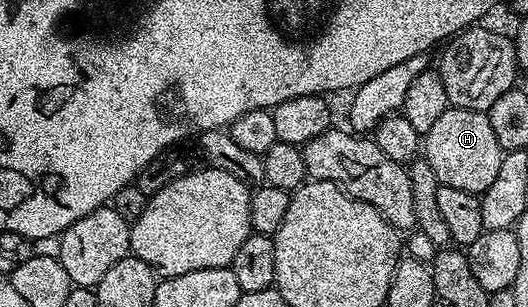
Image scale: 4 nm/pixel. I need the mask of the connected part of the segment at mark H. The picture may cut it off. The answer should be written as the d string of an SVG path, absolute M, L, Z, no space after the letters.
M450 106L436 120L436 125L424 133L424 157L428 165L432 165L432 173L436 173L439 184L452 189L464 189L464 193L481 196L488 185L492 185L500 170L503 154L485 111Z

